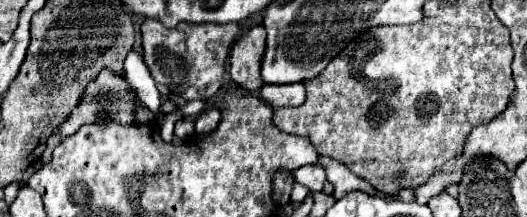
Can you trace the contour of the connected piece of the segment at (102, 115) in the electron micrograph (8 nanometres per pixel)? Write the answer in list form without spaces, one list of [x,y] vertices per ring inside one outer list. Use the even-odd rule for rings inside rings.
[[[108,69],[100,71],[100,75],[96,75],[96,79],[92,79],[84,87],[84,95],[82,95],[80,103],[76,105],[76,109],[70,113],[70,117],[48,137],[48,145],[46,145],[46,151],[42,153],[40,161],[42,163],[50,163],[52,161],[54,147],[62,139],[66,139],[72,133],[76,133],[82,123],[120,123],[120,125],[134,125],[136,123],[136,119],[134,119],[136,111],[132,111],[132,107],[136,107],[136,103],[140,103],[140,101],[136,97],[136,93],[130,89],[126,75],[112,75]]]

